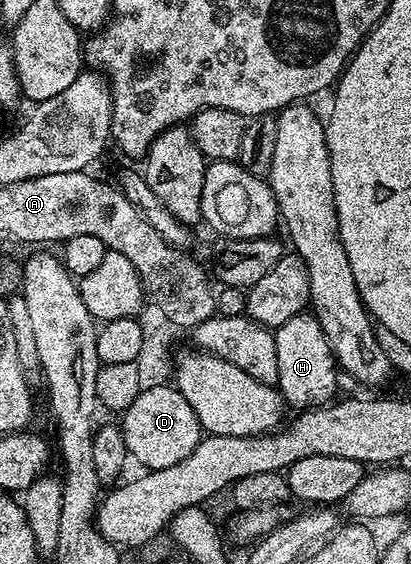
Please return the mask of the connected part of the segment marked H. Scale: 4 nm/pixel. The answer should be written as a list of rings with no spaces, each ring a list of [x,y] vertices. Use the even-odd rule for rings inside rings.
[[[305,313],[290,317],[290,321],[275,328],[274,334],[278,345],[278,390],[284,396],[285,404],[289,408],[311,409],[333,402],[338,364],[316,316]]]

